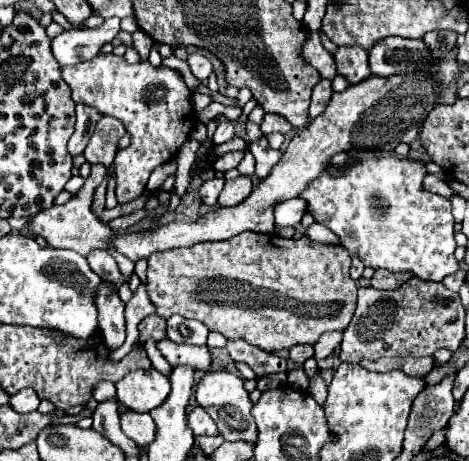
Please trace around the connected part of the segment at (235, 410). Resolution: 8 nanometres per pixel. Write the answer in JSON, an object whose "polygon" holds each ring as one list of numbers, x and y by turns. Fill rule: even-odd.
{"polygon":[[208,371,204,373,204,377,198,381,196,385,196,401,200,407,204,407,210,417,216,421,220,435,226,441,250,441,256,443,256,427,254,427,254,419,250,415,252,403,248,399,248,391,244,389,244,379,228,373,228,371]]}

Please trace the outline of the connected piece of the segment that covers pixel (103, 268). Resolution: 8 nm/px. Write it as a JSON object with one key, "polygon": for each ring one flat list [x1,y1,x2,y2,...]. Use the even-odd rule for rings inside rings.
{"polygon":[[92,251,88,255,88,263,90,263,90,269,98,271,98,275,102,275,104,281,114,285,114,289,118,289,118,287,122,287,124,283,130,281,130,277,124,277,120,273,116,259,106,251]]}

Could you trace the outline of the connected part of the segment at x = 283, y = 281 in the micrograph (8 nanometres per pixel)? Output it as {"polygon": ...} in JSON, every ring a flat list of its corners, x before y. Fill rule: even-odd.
{"polygon":[[242,233,236,235,232,239,226,241,214,241,214,243,198,243,194,247,186,247,186,249,170,249,170,251,162,251,162,253,154,253,148,257,148,297,150,301,156,305,156,313,164,319,172,317,172,315,182,315,186,319,196,319,200,323,204,323,210,331,218,331,222,333,226,339,244,339,246,343,260,347,264,351,280,351,280,349,290,349,298,343,316,343,320,339,322,333,328,331,344,331,354,315,356,309,356,289,358,283,350,279,350,253,344,247,338,245,324,245,324,243,314,243,308,237,300,237,298,241,294,239,284,239,276,233]]}

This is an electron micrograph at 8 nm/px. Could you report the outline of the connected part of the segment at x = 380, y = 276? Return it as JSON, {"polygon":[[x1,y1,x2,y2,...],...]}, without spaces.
{"polygon":[[376,271,370,285,380,291,390,291,390,289,404,285,404,281,408,281,408,279,410,279,410,275,390,275,390,271]]}

